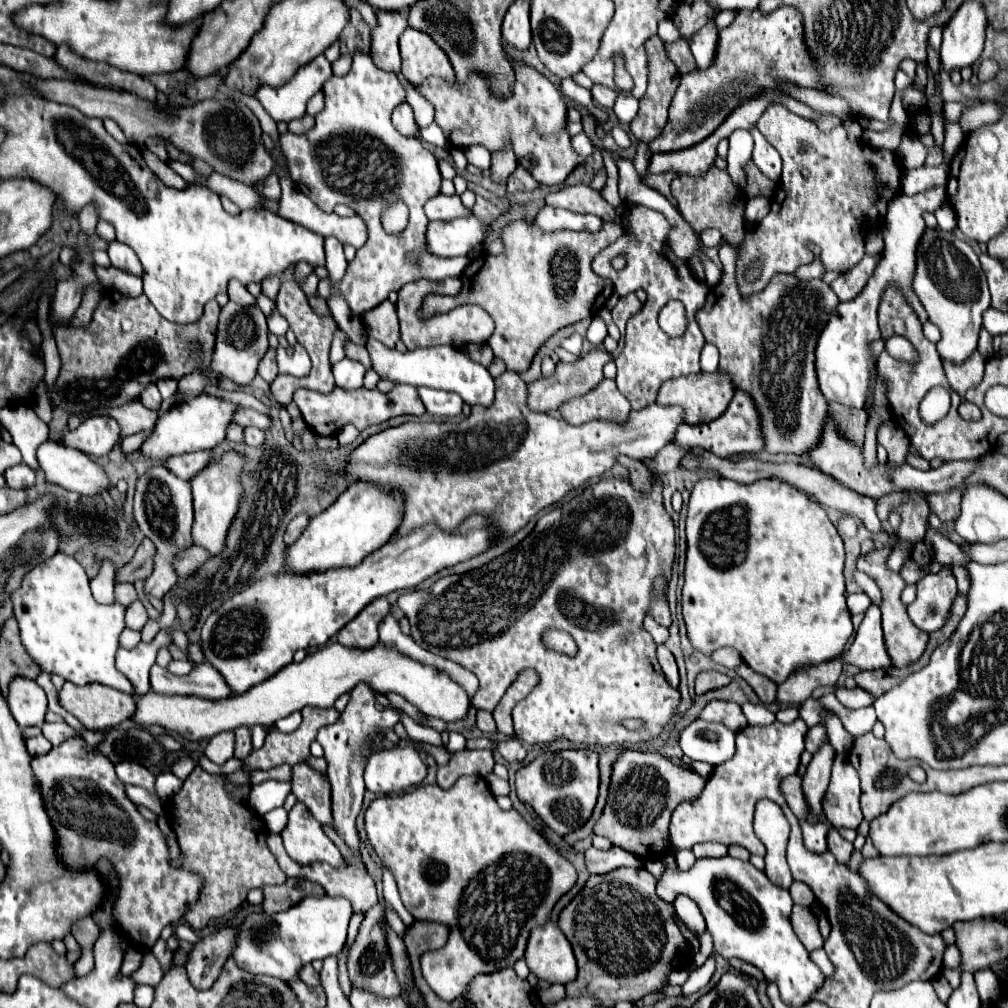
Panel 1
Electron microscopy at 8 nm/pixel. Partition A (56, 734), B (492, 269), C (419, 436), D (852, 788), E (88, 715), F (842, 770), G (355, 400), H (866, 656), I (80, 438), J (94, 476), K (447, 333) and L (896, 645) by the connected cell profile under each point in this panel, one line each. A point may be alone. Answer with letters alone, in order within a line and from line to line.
A
B
C
D F
E
G
H
I
J
K
L

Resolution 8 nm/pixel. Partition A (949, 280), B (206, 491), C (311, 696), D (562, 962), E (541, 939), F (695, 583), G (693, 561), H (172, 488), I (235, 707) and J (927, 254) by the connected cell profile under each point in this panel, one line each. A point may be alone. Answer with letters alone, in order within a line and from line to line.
A J
B
C I
D E
F G
H

